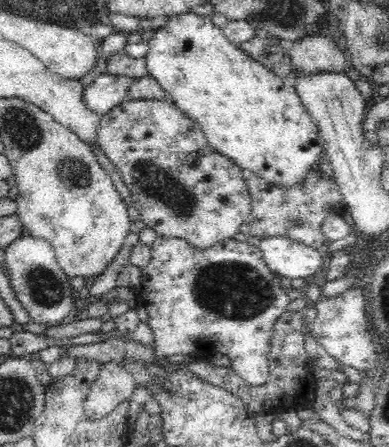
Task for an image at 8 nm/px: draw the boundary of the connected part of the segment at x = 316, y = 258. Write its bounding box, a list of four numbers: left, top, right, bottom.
[259,237,324,279]

